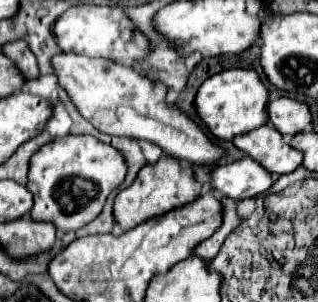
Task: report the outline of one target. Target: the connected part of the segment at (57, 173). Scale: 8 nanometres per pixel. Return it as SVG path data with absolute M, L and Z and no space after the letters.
M66 135L52 139L30 159L26 183L28 191L34 195L30 217L34 221L52 223L60 233L78 231L102 211L106 197L120 187L124 175L126 163L122 163L122 155L114 147L90 135Z

